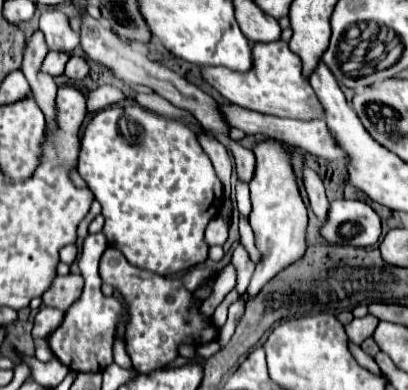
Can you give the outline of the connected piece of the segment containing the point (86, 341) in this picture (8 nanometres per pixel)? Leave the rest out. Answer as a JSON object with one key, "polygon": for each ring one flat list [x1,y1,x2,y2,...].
{"polygon":[[103,233,87,235,83,241,81,257,77,259,79,271,85,279,85,287,81,297,67,309,65,321,61,323,59,329,55,329,47,337,47,345,53,351,53,355,73,369,75,361,75,371,81,373,101,373,113,363,113,343,115,343,115,333,117,333,117,323,127,323,129,321,129,311,123,307,115,297,105,297,101,291,101,277,99,277,99,259,103,251,107,249,107,239]]}

